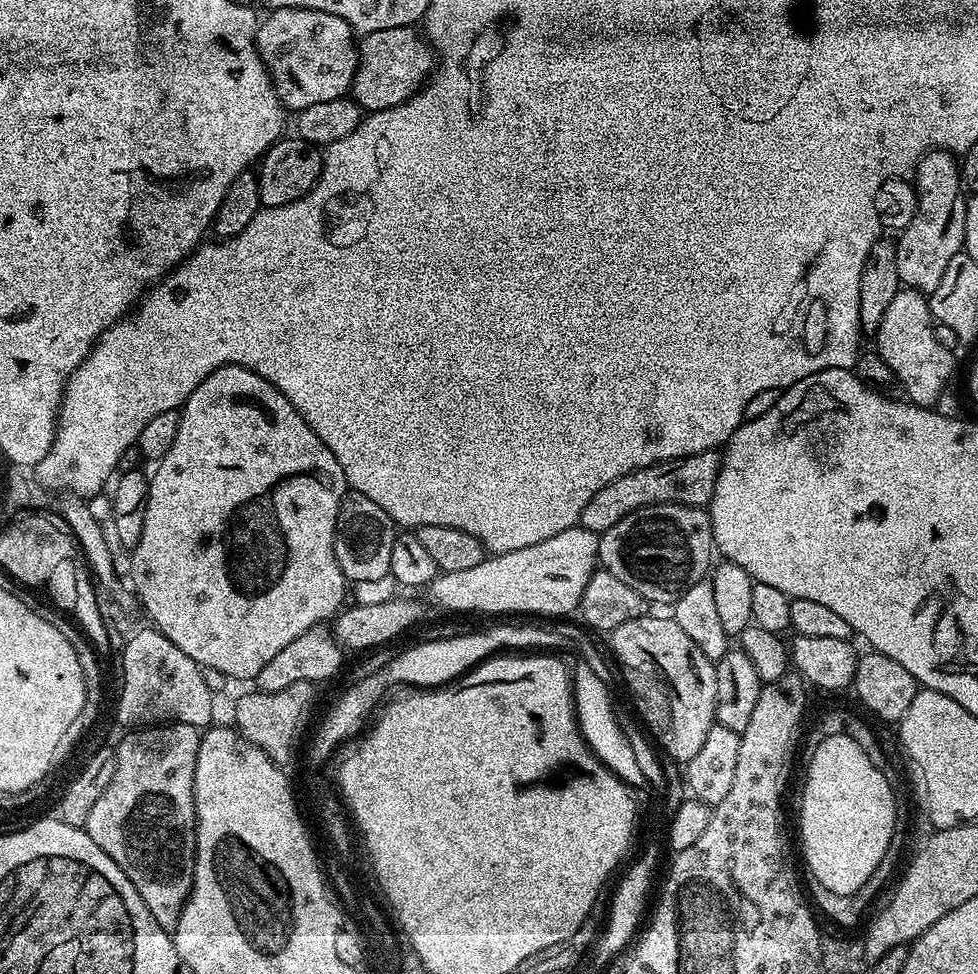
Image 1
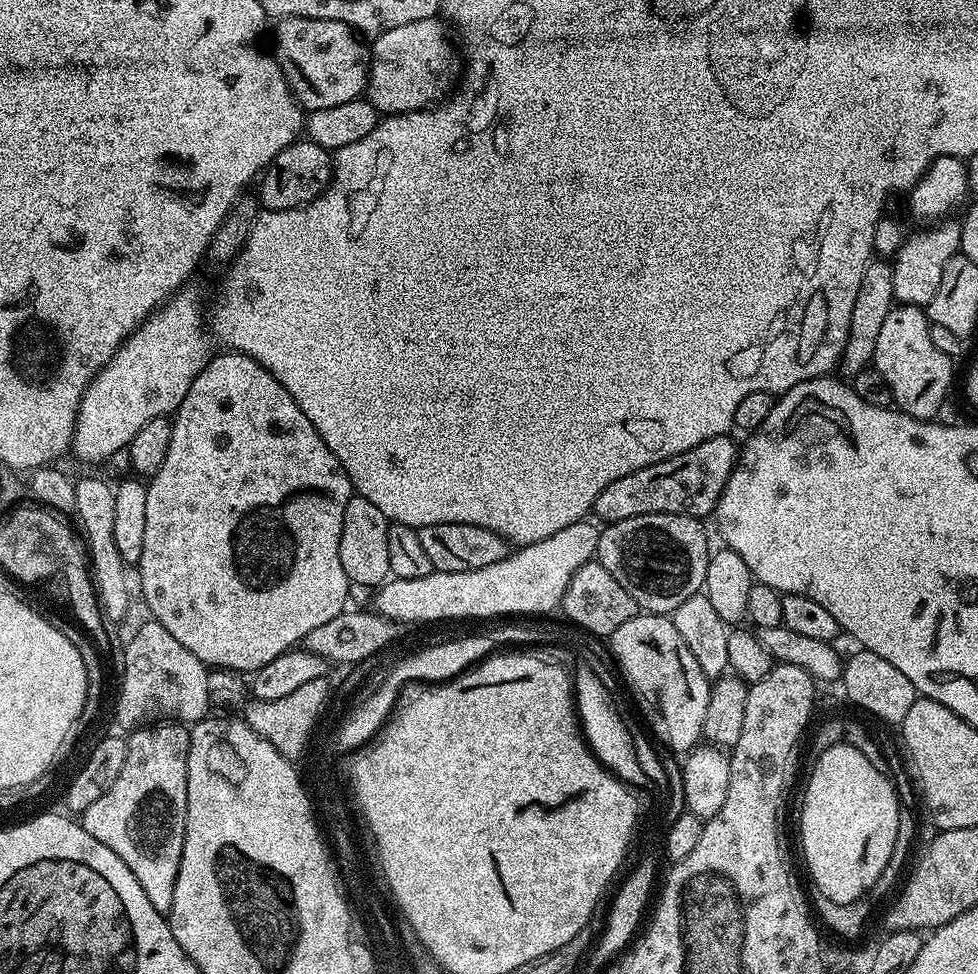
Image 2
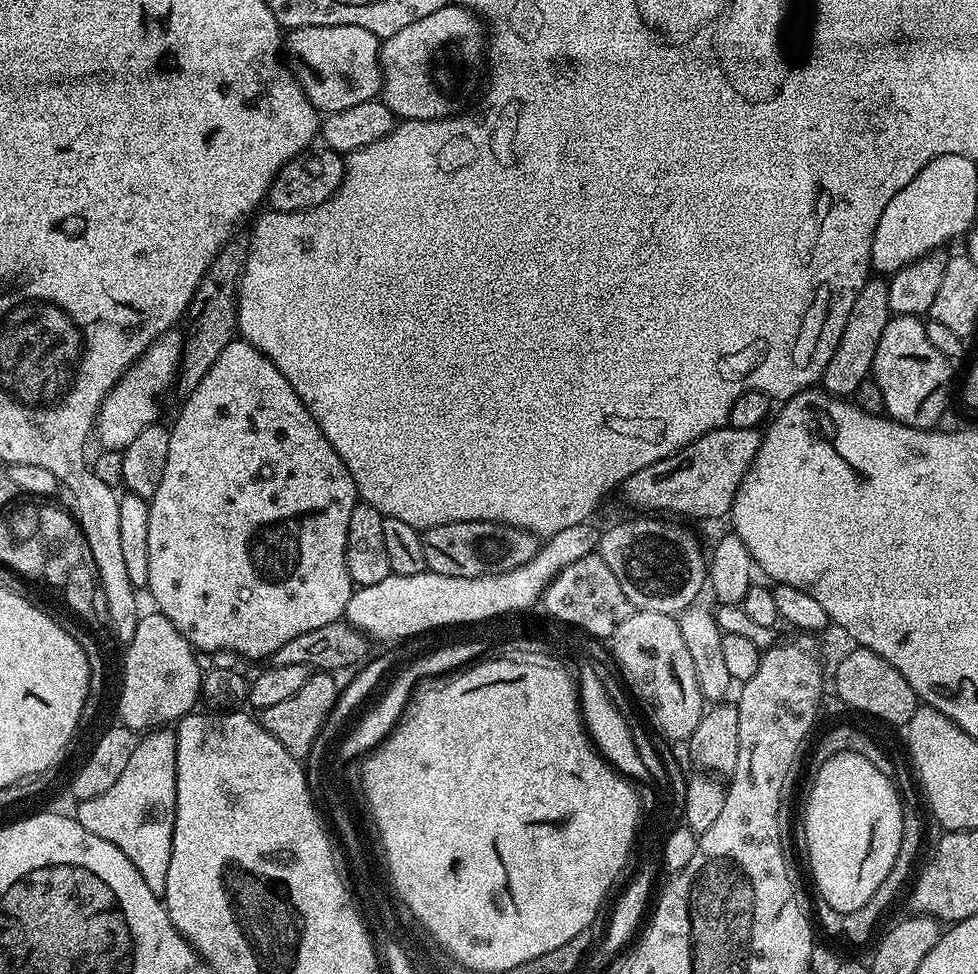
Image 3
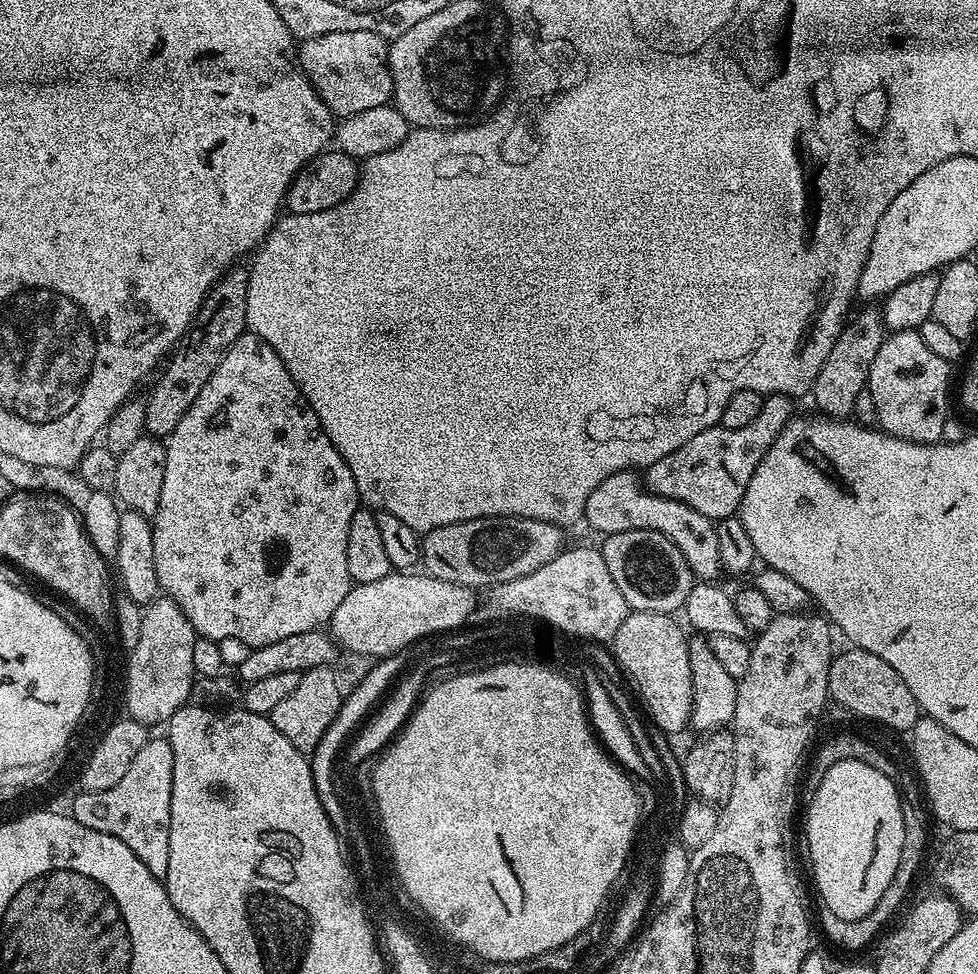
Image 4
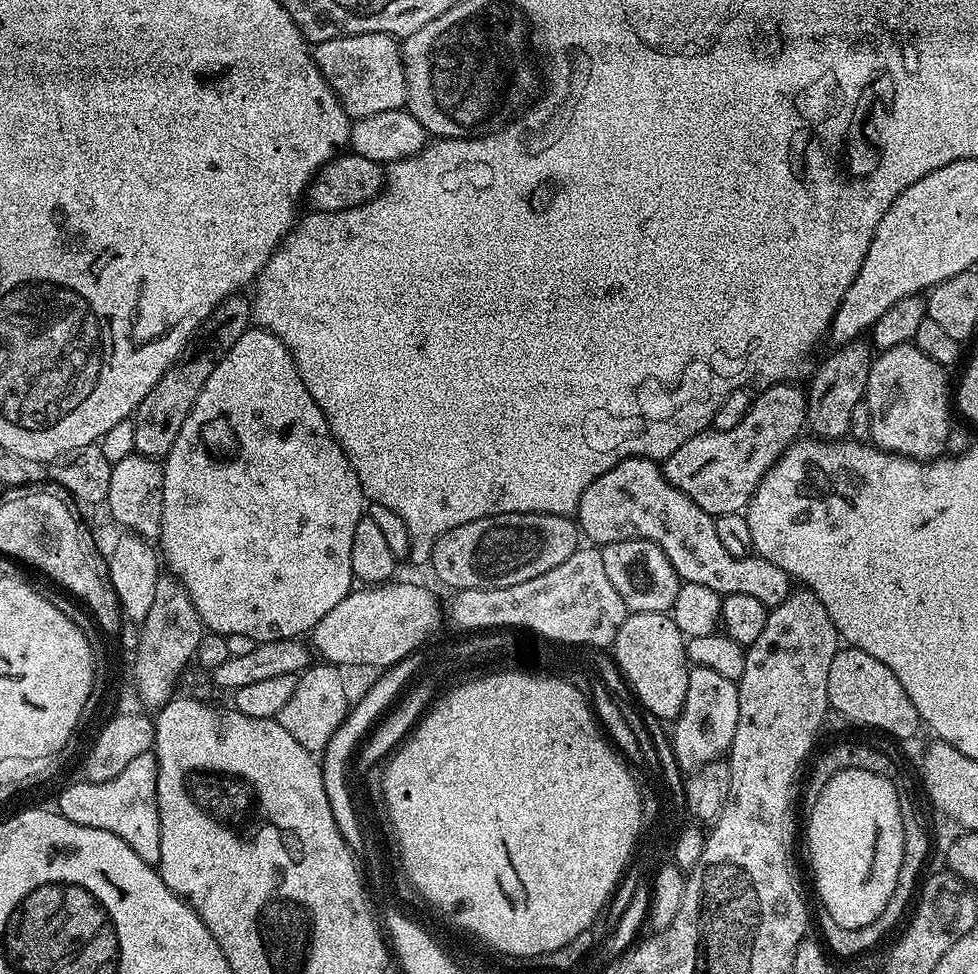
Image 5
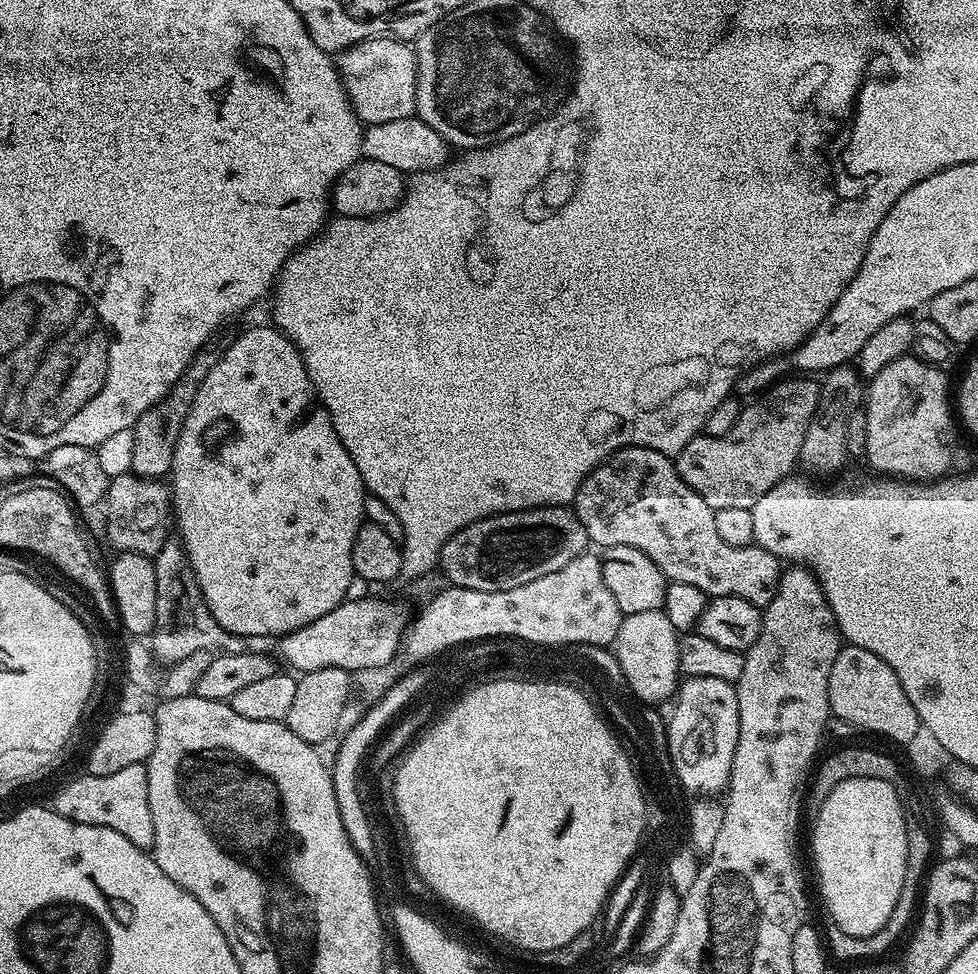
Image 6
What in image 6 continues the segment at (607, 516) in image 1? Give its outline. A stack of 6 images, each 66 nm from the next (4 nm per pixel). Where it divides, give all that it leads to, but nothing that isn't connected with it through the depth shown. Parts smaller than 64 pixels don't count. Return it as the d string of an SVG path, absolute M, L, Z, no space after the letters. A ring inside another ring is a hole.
M796 374L793 380L784 379L777 379L763 395L753 399L753 404L745 403L727 436L695 436L675 457L682 482L698 490L706 506L713 510L726 506L753 508L766 490L793 475L806 430L810 430L810 418L814 418L818 406L820 386L804 374Z

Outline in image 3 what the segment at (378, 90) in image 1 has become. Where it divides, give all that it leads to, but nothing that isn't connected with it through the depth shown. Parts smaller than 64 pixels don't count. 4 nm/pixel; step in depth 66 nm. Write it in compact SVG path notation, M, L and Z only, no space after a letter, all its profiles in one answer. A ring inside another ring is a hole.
M448 2L443 8L434 10L434 14L426 14L426 18L418 18L418 22L410 22L398 34L387 37L380 46L380 96L392 112L393 117L401 121L406 120L443 120L446 116L455 116L463 113L469 107L472 95L476 91L479 93L482 88L482 73L486 68L486 25L475 12L468 11L467 8L461 8L459 3Z

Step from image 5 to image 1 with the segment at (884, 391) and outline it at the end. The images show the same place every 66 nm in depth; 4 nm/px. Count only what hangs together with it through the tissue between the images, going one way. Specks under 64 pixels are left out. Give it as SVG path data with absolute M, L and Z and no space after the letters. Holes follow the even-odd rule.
M901 287L900 292L894 294L894 299L890 301L890 307L882 318L882 326L878 326L878 330L874 334L874 340L876 340L874 351L882 358L882 362L886 362L886 366L890 366L890 370L894 370L898 382L904 388L904 396L911 403L921 406L935 405L937 403L935 400L943 394L944 387L947 386L948 379L952 376L954 353L946 350L946 346L942 346L942 342L938 342L938 338L934 338L935 329L936 324L928 305L928 296L923 292L916 292L912 288Z

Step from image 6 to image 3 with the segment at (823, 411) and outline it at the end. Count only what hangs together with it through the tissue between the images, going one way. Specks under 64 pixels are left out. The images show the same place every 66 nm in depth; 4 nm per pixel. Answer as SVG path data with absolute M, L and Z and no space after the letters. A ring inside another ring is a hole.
M869 278L862 290L858 290L858 298L854 298L854 306L850 310L850 318L846 318L846 330L842 330L838 350L834 350L830 362L826 362L826 370L822 377L823 391L829 396L855 397L858 386L862 386L862 382L871 377L874 354L878 350L882 330L886 330L886 322L890 322L893 315L890 310L888 280Z

